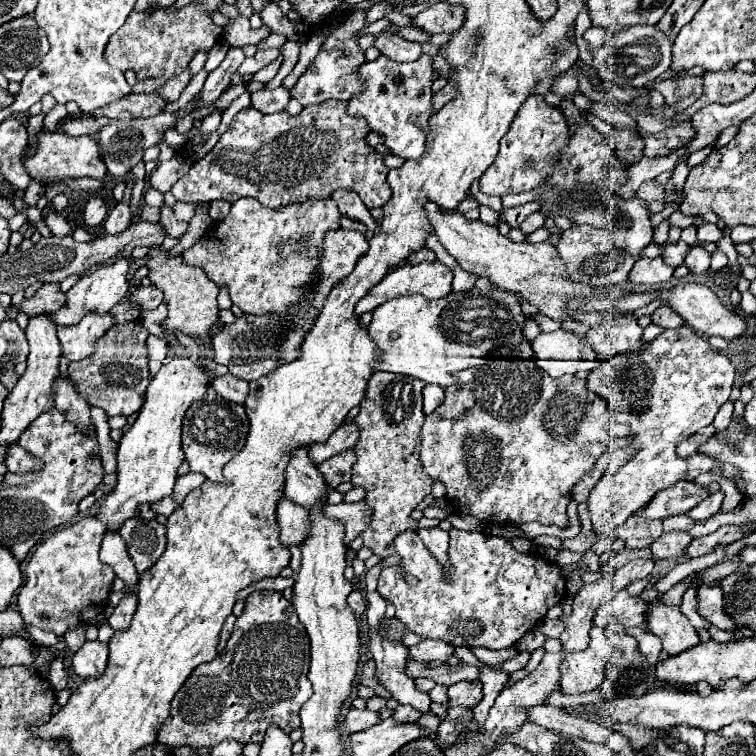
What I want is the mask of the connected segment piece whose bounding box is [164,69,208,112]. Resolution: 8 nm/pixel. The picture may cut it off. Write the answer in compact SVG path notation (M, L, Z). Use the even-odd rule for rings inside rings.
M202 69L191 80L187 87L184 89L179 99L175 102L169 103L168 108L164 112L176 112L186 105L194 98L194 96L200 92L204 82L208 76L208 73Z

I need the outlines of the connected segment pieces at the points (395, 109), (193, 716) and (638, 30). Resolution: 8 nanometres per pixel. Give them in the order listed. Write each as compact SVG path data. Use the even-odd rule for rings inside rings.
M422 54L414 62L396 62L378 56L374 62L364 62L356 70L364 82L364 90L352 96L346 104L350 116L366 118L372 132L382 136L382 144L396 156L418 158L425 151L425 131L432 116L432 56Z
M258 590L246 598L246 606L242 616L238 616L232 636L220 656L212 662L200 664L190 678L184 682L176 698L172 700L170 716L164 720L162 730L158 730L158 742L166 746L216 746L224 738L232 738L236 742L260 742L270 724L284 728L284 732L292 732L300 726L300 708L312 696L312 684L308 680L310 666L310 640L300 624L294 606L276 590Z
M590 26L584 32L584 40L590 44L594 56L594 68L602 80L642 88L656 80L670 66L670 38L658 26L628 26L620 32L610 32L604 26Z

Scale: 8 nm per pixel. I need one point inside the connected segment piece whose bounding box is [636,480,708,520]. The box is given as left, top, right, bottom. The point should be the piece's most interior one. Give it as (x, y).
(678, 499)

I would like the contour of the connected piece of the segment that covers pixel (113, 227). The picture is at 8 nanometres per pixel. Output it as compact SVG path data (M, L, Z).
M118 202L115 208L109 212L109 217L103 225L105 234L118 234L123 232L131 224L131 212L129 202Z

